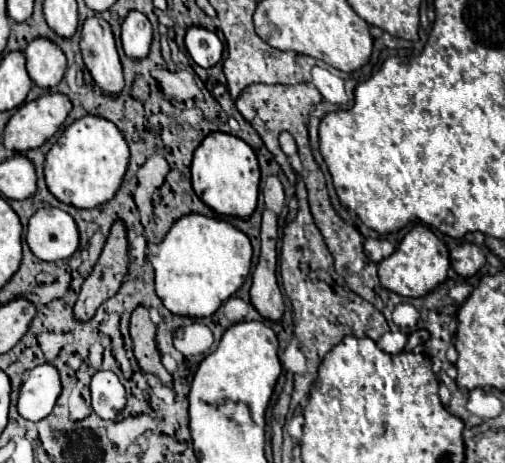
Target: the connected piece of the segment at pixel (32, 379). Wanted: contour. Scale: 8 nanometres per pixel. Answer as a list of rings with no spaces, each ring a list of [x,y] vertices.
[[[51,364],[35,366],[27,372],[17,400],[17,410],[25,420],[43,420],[51,414],[61,394],[59,374]]]

